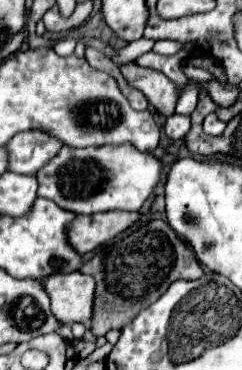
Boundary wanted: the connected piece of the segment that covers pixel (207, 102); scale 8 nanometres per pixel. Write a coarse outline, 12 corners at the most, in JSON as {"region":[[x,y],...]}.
{"region":[[202,89],[196,109],[192,125],[202,125],[202,119],[216,111],[218,105]]}

